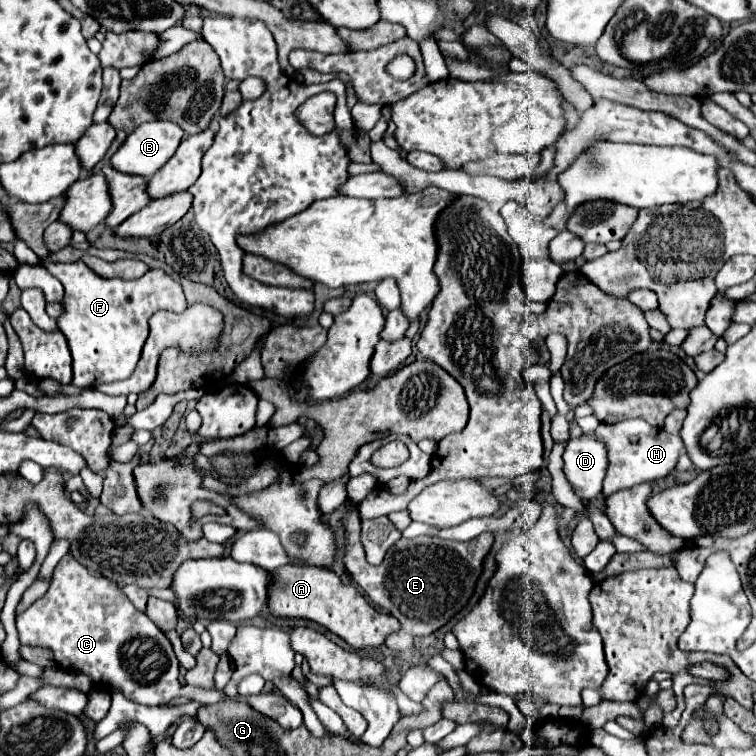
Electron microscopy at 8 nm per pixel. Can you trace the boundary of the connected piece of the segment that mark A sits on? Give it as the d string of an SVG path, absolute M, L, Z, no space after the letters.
M283 566L271 574L279 578L275 580L271 594L269 594L271 596L269 608L275 616L315 620L327 630L341 636L355 650L369 648L369 646L381 646L389 634L399 630L399 622L391 614L385 614L373 608L355 586L343 584L341 578L327 568Z

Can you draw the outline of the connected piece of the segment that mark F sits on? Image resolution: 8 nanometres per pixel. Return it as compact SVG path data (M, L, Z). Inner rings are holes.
M43 262L49 274L65 286L63 314L57 318L73 354L73 386L85 388L103 382L125 380L135 370L141 348L149 336L149 318L157 310L183 312L187 308L183 288L163 270L149 270L137 280L101 278L85 262Z

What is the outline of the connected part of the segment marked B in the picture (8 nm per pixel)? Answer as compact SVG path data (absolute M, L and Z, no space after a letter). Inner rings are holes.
M155 120L155 122L141 124L133 134L127 136L127 140L121 144L121 148L113 154L111 164L113 164L113 168L117 168L125 174L137 174L137 176L143 176L149 180L175 154L183 134L185 132L175 122L167 122L167 120Z

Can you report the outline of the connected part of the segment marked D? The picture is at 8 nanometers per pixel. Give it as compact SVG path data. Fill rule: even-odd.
M581 434L579 438L571 438L565 454L565 474L579 498L593 500L601 494L603 478L609 466L607 446L597 434Z

